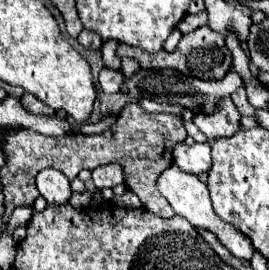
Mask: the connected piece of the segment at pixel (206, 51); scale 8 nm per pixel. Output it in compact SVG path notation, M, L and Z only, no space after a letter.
M200 26L194 32L184 34L172 54L160 52L160 68L164 66L172 66L174 70L196 78L220 80L230 70L232 58L222 34L208 26Z

